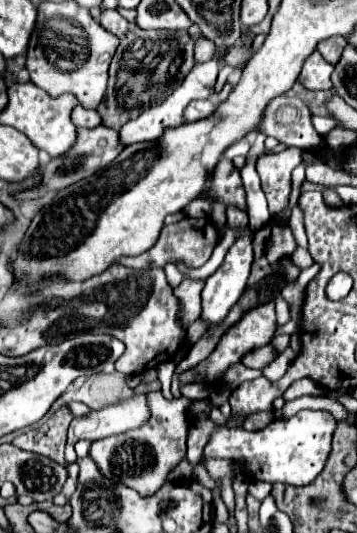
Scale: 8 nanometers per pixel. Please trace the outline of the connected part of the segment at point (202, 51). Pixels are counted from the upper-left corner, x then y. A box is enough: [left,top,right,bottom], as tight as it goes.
[195,37,215,63]

